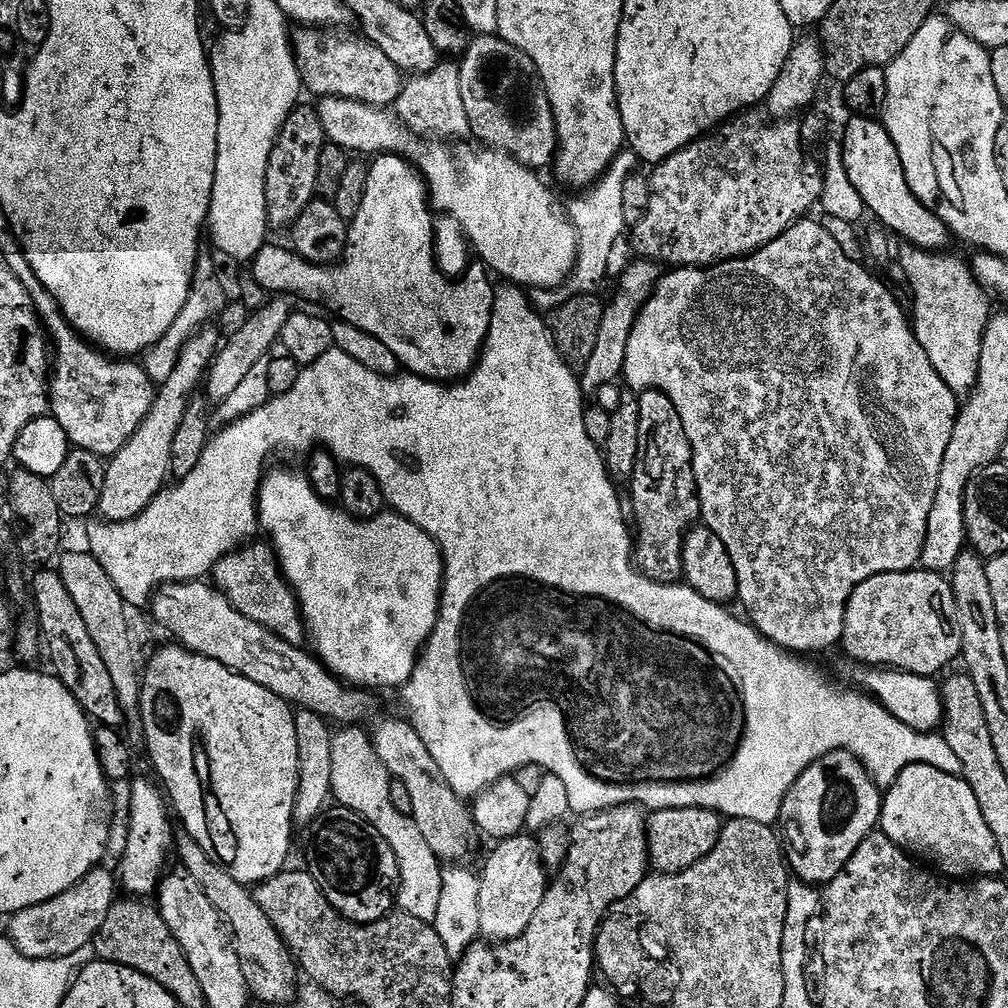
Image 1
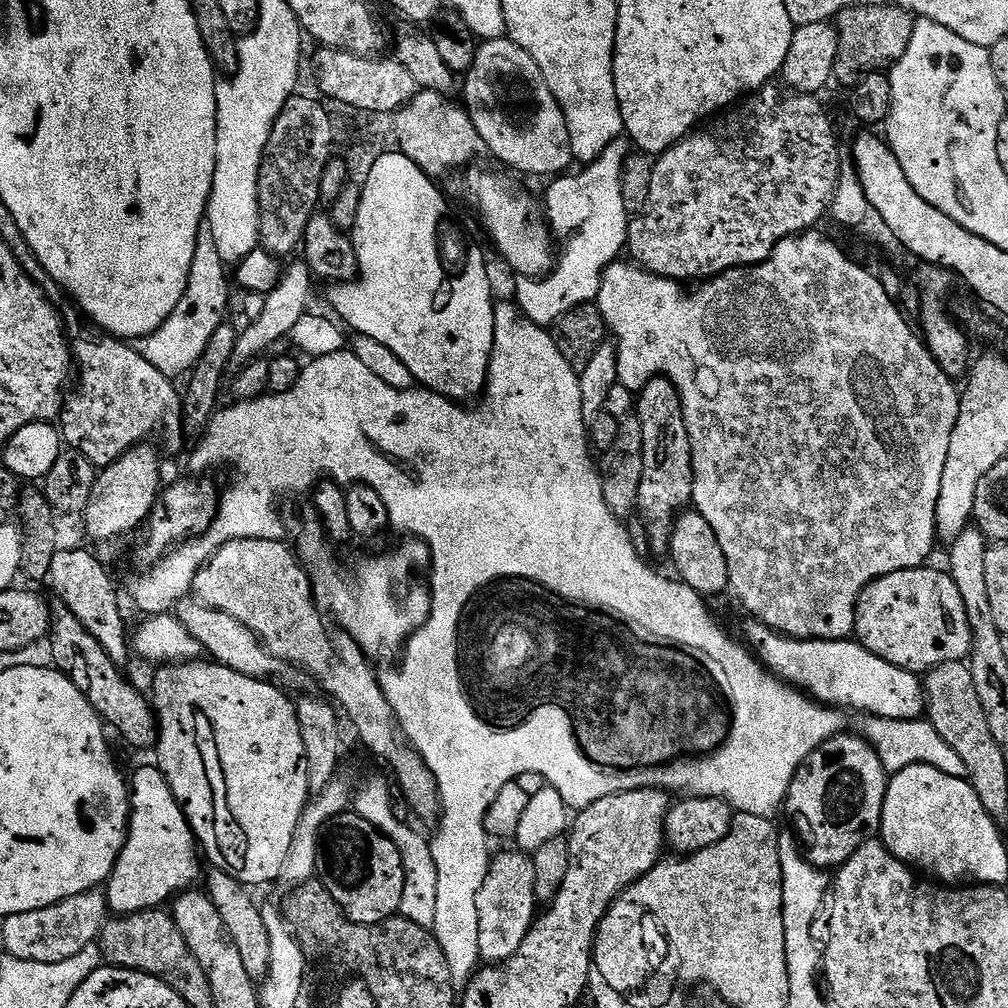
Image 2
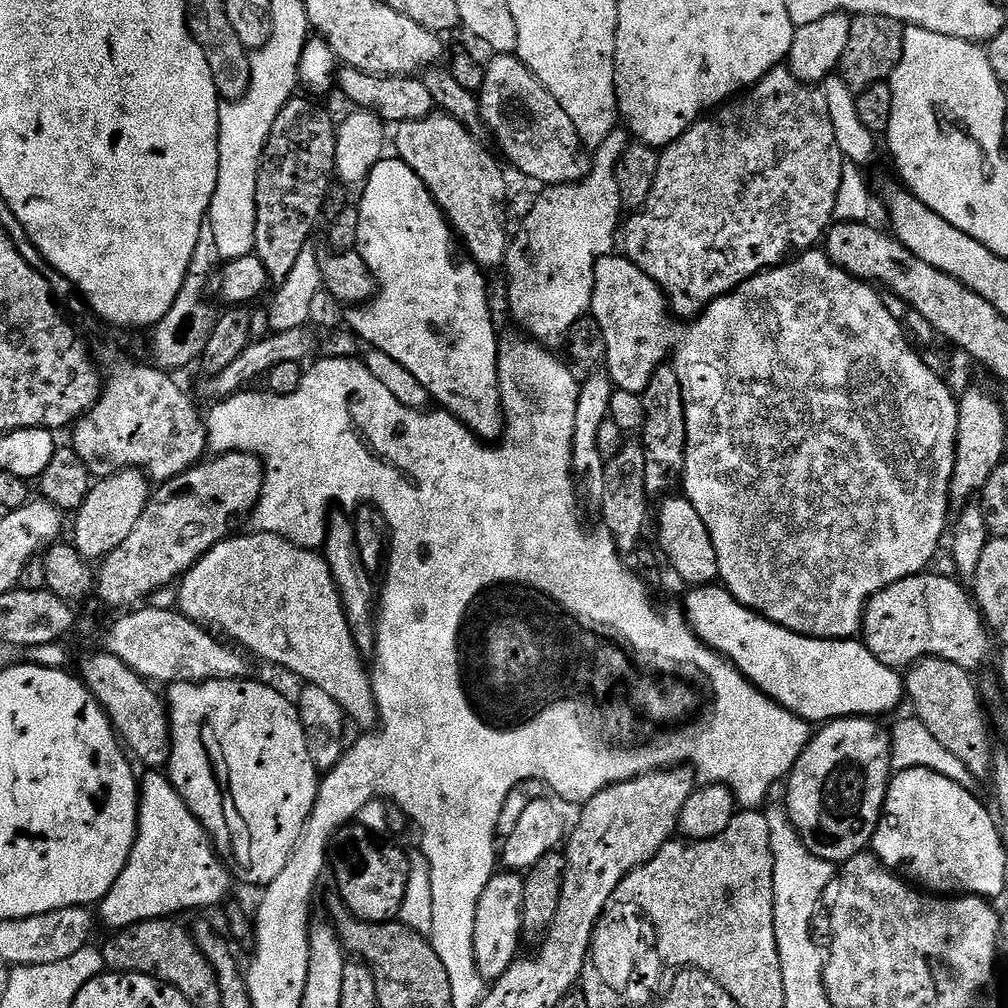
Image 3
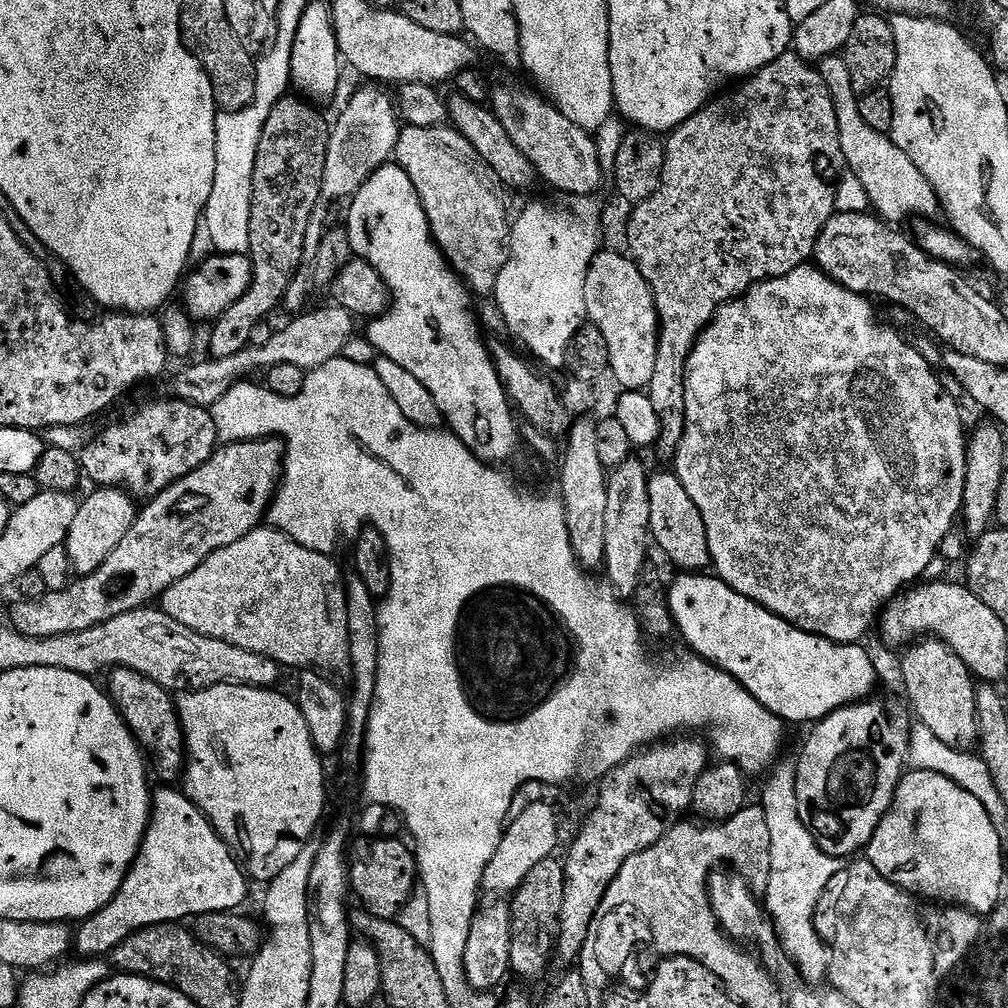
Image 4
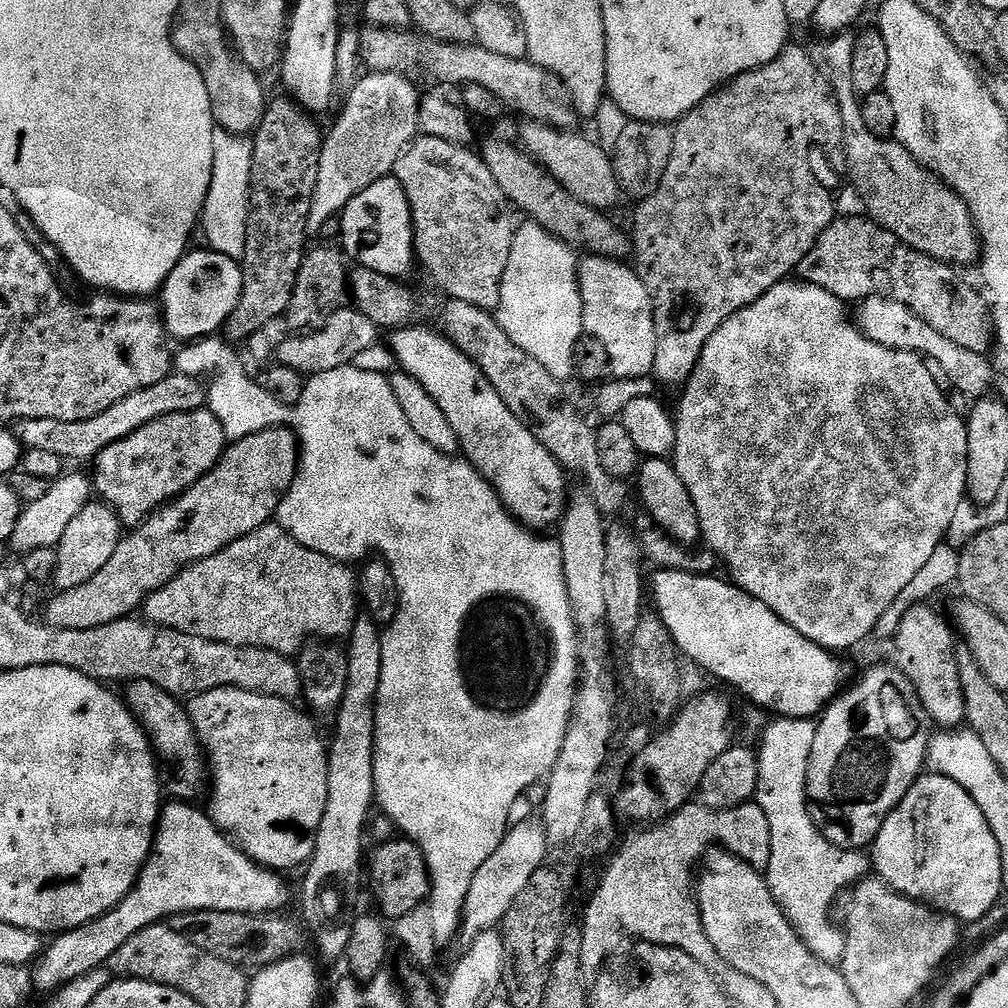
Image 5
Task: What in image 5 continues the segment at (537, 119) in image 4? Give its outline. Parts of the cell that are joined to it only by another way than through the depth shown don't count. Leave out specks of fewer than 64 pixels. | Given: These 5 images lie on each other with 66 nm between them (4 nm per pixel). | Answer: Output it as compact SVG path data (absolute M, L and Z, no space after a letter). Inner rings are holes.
M537 120L521 123L520 140L525 152L540 163L557 182L564 187L578 202L586 202L586 206L601 210L612 210L622 197L622 189L614 174L611 155L601 148L595 139L579 136L576 130L551 128L548 124L540 124Z

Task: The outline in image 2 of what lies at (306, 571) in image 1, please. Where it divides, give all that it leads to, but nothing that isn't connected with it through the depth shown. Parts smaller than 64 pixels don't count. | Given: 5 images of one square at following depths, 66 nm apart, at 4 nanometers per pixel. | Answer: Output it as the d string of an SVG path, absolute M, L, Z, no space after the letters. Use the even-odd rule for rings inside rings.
M311 519L305 522L294 548L312 578L312 592L320 611L348 632L370 661L395 661L403 653L408 639L428 621L432 609L431 591L425 585L423 588L420 584L412 584L411 580L416 568L429 563L427 544L423 540L404 538L393 552L368 556L353 568L347 568L336 557L337 549L324 533L323 524L319 519ZM400 584L404 587L401 596L396 593Z

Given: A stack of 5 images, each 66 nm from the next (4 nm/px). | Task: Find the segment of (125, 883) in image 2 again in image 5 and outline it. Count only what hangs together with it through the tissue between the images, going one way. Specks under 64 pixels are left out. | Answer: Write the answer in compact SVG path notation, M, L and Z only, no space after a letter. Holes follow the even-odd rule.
M172 800L160 809L160 823L156 830L156 840L152 843L152 854L140 871L136 885L106 914L97 920L86 922L77 928L69 928L57 935L53 944L45 947L39 961L44 967L45 993L52 993L62 986L74 982L74 978L82 978L95 968L105 967L114 950L121 948L129 939L138 934L138 930L146 930L151 924L167 921L182 912L194 910L218 910L219 912L274 912L279 913L288 898L288 884L283 875L255 864L241 848L225 833L221 832L212 821L211 815L204 812L192 802Z

